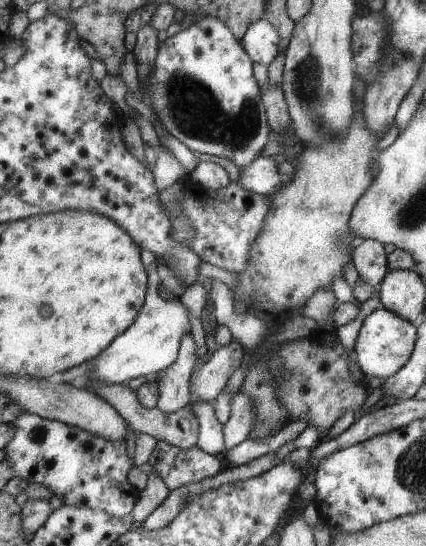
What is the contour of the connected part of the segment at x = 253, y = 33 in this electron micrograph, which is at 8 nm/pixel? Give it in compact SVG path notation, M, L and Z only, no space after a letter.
M266 19L257 20L241 39L242 48L250 55L250 60L267 66L279 52L280 37L277 29Z

